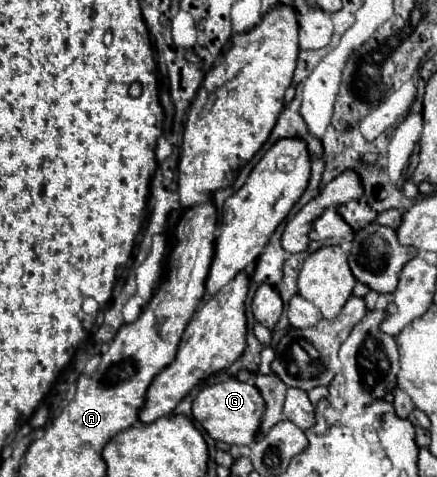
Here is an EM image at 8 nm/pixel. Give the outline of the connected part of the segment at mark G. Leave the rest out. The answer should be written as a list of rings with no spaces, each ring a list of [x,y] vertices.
[[[227,379],[223,383],[209,385],[201,389],[193,401],[193,417],[199,421],[199,425],[215,441],[225,441],[229,445],[253,445],[255,443],[255,431],[259,427],[263,409],[265,409],[263,397],[251,379],[249,381]]]

